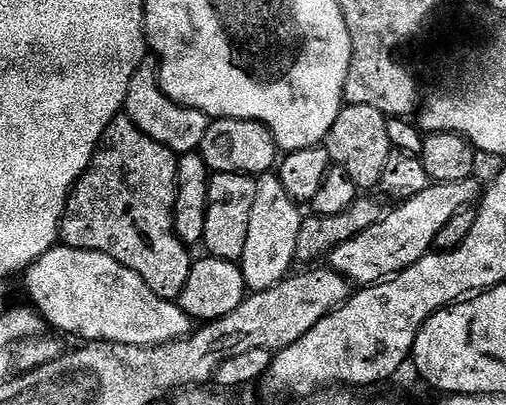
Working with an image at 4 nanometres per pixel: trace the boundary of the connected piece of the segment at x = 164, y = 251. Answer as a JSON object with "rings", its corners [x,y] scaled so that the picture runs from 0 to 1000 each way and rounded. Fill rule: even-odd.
{"rings":[[[233,286],[211,306],[211,326],[196,346],[180,405],[128,496],[128,531],[121,538],[119,595],[140,612],[172,622],[204,622],[219,642],[235,642],[259,672],[267,672],[318,736],[356,738],[362,701],[377,672],[383,640],[374,637],[375,610],[354,593],[342,551],[342,516],[350,481],[350,395],[352,383],[322,356],[298,346],[259,299]]]}

